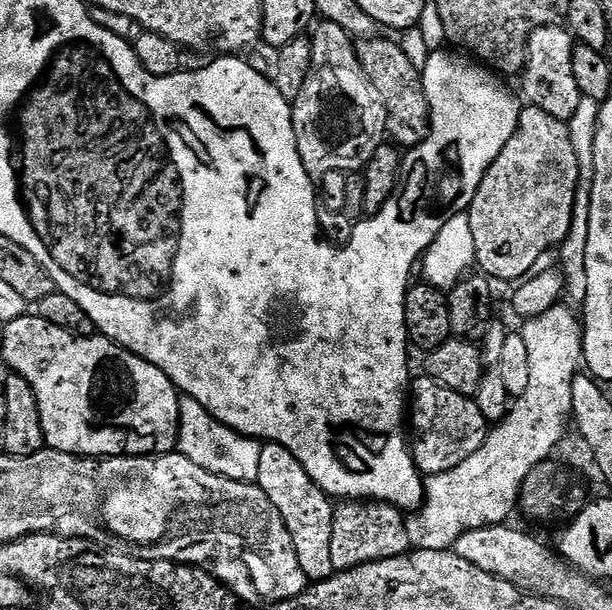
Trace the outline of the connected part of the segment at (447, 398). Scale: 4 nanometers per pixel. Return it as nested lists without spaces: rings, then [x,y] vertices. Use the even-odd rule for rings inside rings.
[[[420,378],[411,383],[411,450],[417,470],[428,477],[462,465],[485,443],[491,425],[479,413],[476,398],[455,393],[431,378]]]

